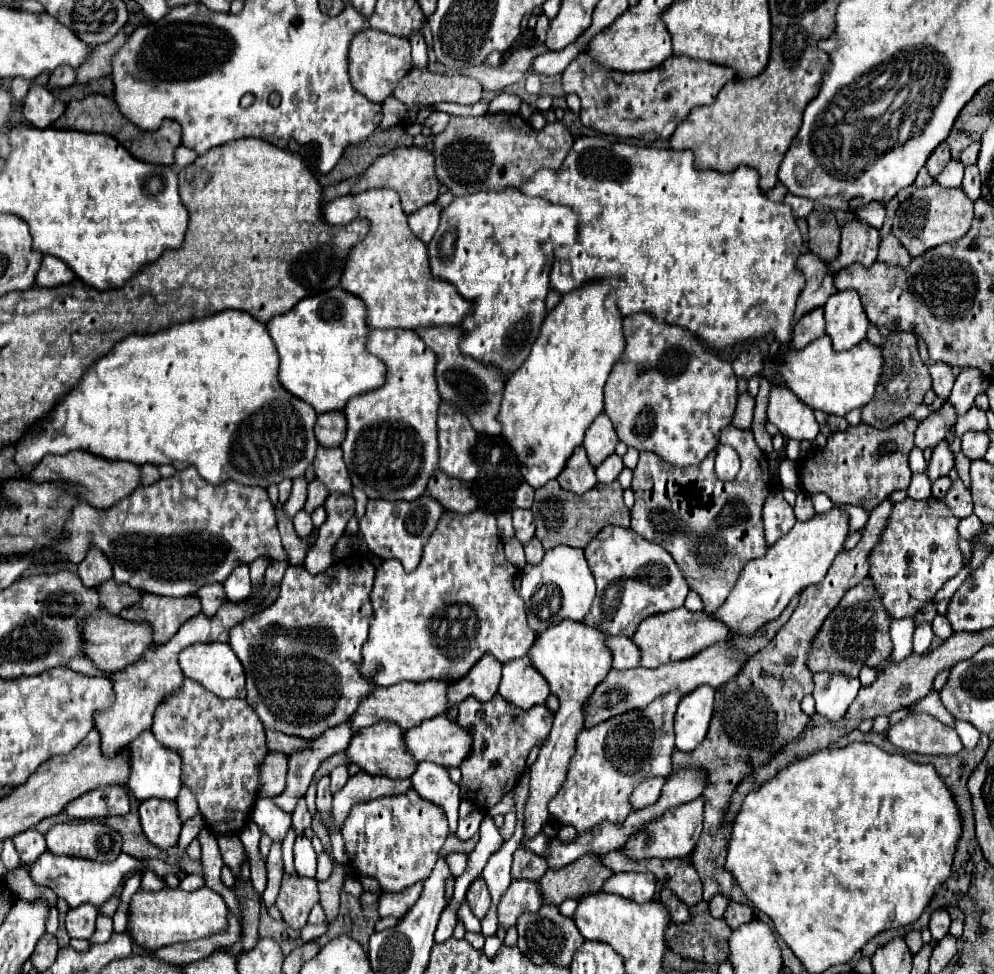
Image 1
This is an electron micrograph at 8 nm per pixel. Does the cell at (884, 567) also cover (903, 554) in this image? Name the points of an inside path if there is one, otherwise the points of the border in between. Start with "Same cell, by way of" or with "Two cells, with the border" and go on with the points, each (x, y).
Same cell, by way of (893, 561)

